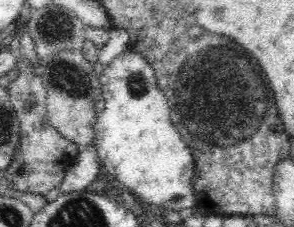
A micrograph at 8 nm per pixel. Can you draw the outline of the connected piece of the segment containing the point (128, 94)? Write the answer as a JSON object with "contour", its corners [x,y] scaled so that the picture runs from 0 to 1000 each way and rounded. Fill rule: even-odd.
{"contour":[[[425,220],[378,256],[333,322],[340,419],[357,445],[357,480],[333,498],[316,577],[347,753],[384,771],[425,833],[449,846],[497,916],[527,925],[541,903],[568,921],[650,921],[663,907],[667,868],[653,828],[660,709],[622,608],[582,542],[571,441],[541,392],[531,322],[473,229]]]}

